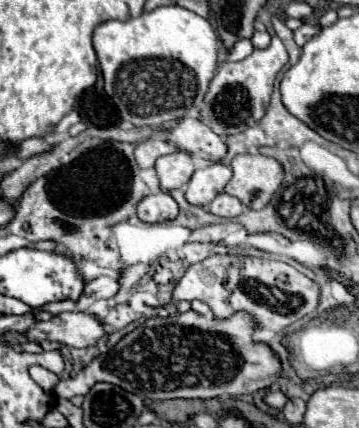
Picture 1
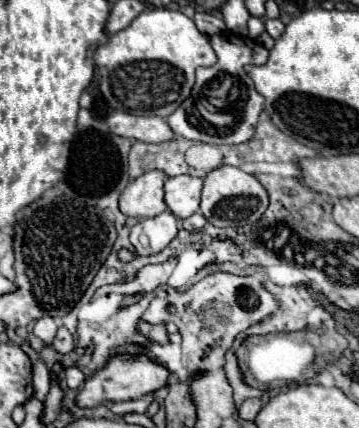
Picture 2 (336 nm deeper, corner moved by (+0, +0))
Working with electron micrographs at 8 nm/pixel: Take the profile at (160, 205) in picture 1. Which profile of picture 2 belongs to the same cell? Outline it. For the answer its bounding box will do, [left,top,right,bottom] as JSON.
[131,210,179,256]

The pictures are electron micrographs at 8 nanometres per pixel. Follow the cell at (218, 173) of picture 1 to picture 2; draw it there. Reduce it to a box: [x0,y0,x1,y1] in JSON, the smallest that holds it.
[165,176,203,218]

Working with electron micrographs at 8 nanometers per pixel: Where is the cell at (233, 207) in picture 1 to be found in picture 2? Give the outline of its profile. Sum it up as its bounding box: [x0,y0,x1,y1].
[183,212,207,230]

